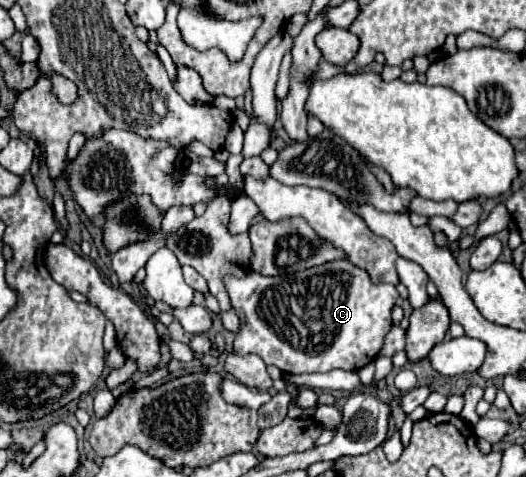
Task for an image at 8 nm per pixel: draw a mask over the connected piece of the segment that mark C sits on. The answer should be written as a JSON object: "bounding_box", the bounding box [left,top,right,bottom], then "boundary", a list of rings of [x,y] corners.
{"bounding_box":[223,260,399,374],"boundary":[[[333,260],[289,276],[261,276],[249,272],[239,278],[227,274],[223,278],[233,310],[241,326],[235,334],[235,354],[257,354],[267,366],[277,366],[285,374],[311,374],[329,370],[359,370],[373,362],[381,350],[383,338],[391,328],[391,310],[399,298],[393,284],[373,284],[369,274],[349,260]]]}

